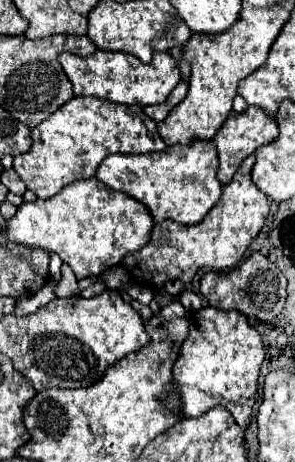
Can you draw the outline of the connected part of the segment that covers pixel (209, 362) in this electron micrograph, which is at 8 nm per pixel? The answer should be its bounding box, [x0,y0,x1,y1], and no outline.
[173,308,265,428]

